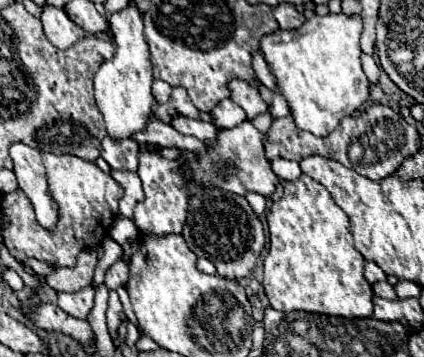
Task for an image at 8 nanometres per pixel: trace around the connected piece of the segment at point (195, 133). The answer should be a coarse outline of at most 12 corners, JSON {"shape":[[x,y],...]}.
{"shape":[[174,113],[172,127],[182,135],[212,143],[220,131],[212,123]]}

